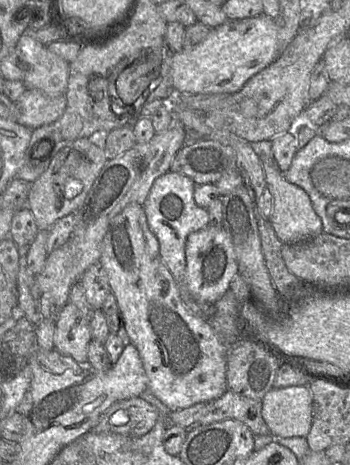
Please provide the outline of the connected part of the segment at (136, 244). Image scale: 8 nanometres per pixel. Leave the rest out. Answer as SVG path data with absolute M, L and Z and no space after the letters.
M130 204L126 206L116 217L114 217L104 237L99 262L102 264L107 273L110 290L116 297L121 316L124 321L124 327L130 338L130 343L132 343L138 350L144 370L148 377L148 389L163 404L165 404L171 412L180 409L186 409L201 402L213 401L221 397L228 389L226 376L226 348L210 324L206 320L193 314L183 302L178 285L160 256L158 241L148 227L143 205Z

